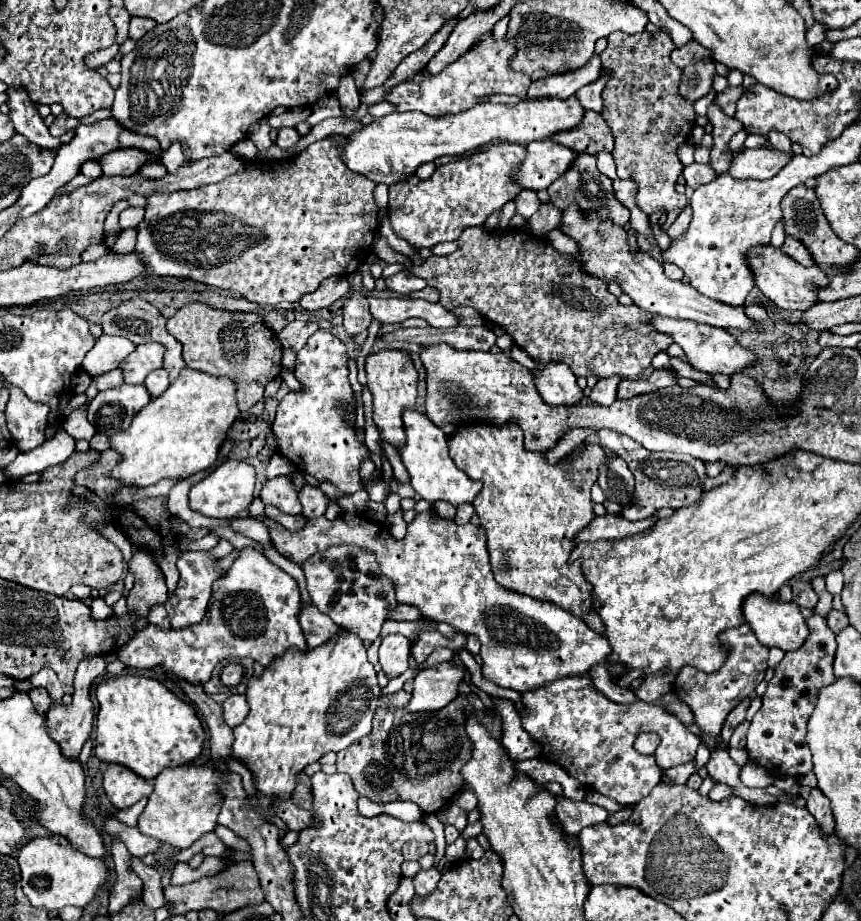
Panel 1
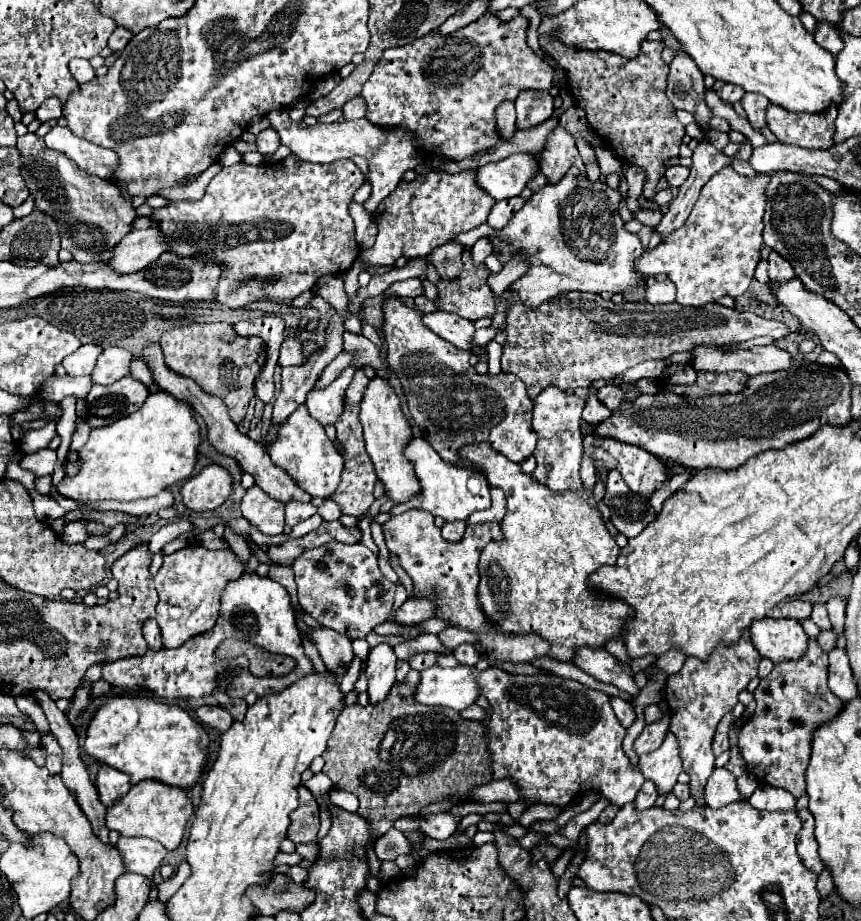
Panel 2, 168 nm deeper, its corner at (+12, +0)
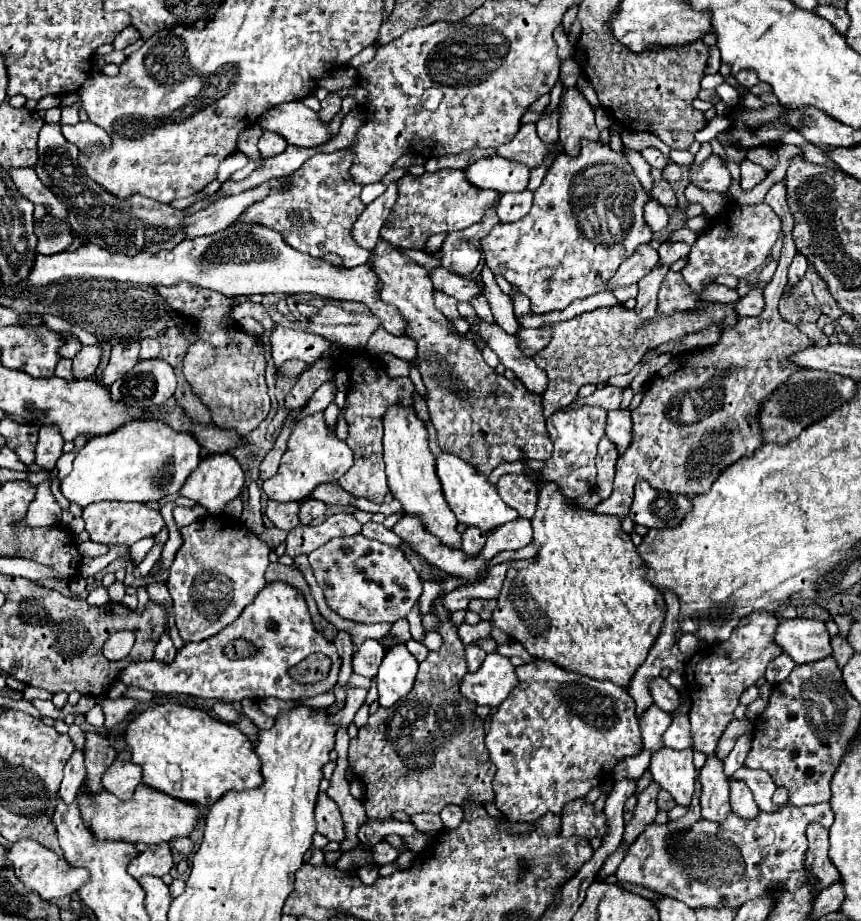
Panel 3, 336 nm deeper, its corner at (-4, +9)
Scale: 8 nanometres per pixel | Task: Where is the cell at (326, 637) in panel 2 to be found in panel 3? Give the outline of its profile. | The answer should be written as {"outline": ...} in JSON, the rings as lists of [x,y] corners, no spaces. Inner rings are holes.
{"outline":[[[364,639],[352,657],[354,673],[364,675],[368,679],[374,677],[378,673],[382,657],[384,657],[384,649],[380,647],[380,643],[376,639]]]}

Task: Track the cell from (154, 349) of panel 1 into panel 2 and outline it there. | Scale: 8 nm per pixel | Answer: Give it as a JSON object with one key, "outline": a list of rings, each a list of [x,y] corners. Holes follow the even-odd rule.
{"outline":[[[106,348],[92,372],[92,384],[112,384],[126,374],[130,374],[128,364],[132,360],[132,354],[124,348]]]}

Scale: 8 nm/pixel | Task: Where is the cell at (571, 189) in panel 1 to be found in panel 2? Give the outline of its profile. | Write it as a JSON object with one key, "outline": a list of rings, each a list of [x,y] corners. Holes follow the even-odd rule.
{"outline":[[[564,128],[552,130],[540,152],[540,170],[546,174],[548,182],[558,182],[572,164],[576,164],[584,174],[584,162],[576,150],[574,136]]]}

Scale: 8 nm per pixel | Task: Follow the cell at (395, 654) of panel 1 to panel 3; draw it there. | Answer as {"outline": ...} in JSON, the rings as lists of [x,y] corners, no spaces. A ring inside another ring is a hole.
{"outline":[[[398,643],[390,651],[386,651],[386,657],[382,659],[382,665],[378,669],[378,701],[382,707],[392,707],[398,699],[404,699],[408,695],[414,685],[416,669],[418,661],[406,649],[406,645]]]}

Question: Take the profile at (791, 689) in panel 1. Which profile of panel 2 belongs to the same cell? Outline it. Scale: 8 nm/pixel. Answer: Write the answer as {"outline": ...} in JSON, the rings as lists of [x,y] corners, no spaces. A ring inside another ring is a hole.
{"outline":[[[810,640],[808,652],[798,662],[780,662],[772,674],[760,680],[754,690],[756,710],[752,718],[740,728],[740,752],[746,760],[748,772],[760,782],[788,790],[796,800],[806,794],[806,768],[812,752],[812,730],[832,720],[844,704],[836,698],[828,684],[828,658]]]}

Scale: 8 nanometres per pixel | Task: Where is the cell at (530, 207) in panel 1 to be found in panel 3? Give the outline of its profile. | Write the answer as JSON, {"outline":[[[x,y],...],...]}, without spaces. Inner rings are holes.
{"outline":[[[524,191],[524,193],[504,193],[498,201],[498,217],[502,223],[512,223],[522,219],[530,207],[532,207],[532,191]]]}

